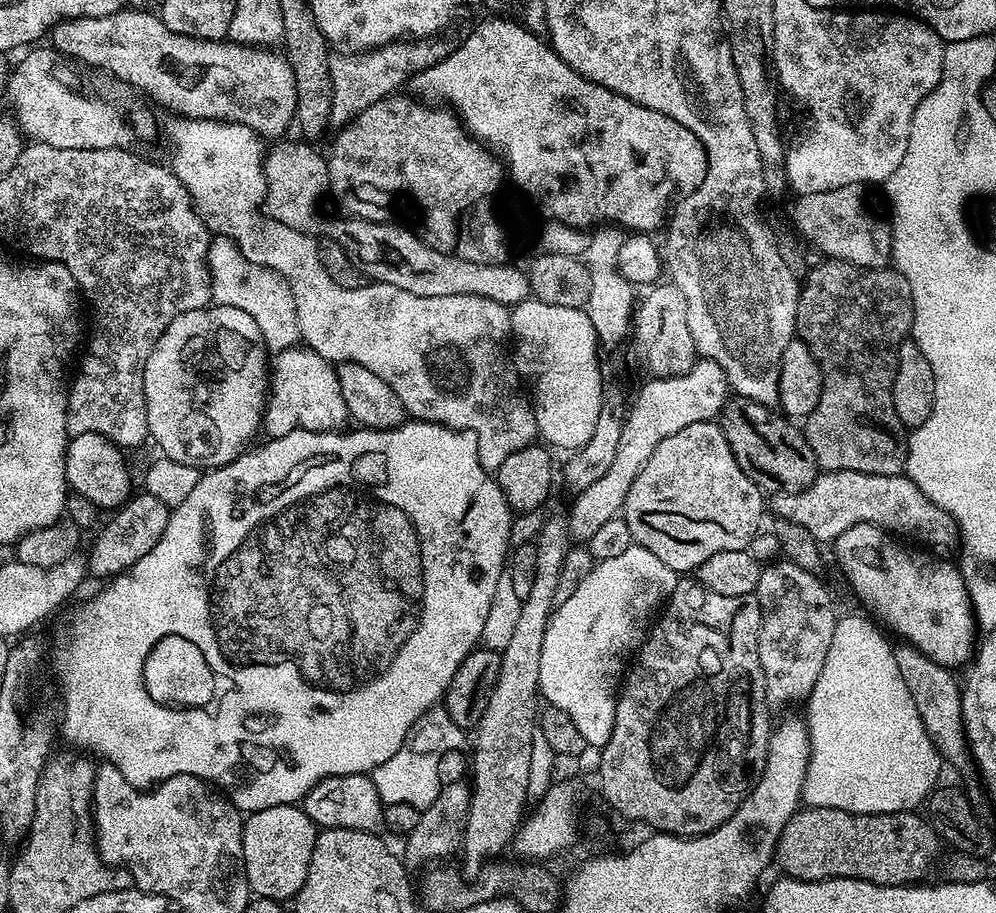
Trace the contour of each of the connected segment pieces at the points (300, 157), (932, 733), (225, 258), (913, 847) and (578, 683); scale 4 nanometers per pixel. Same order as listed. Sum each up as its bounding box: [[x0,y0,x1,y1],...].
[[264,140,338,238],[894,642,965,761],[208,235,300,349],[774,807,942,886],[539,546,677,749]]

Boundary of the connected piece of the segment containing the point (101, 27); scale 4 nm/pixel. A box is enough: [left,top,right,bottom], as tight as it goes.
[50,10,296,137]

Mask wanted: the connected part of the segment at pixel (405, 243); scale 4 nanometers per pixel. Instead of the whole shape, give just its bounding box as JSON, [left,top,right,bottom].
[348,220,532,306]

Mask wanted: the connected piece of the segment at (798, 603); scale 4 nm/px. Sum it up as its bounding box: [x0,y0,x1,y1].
[755,558,838,704]

